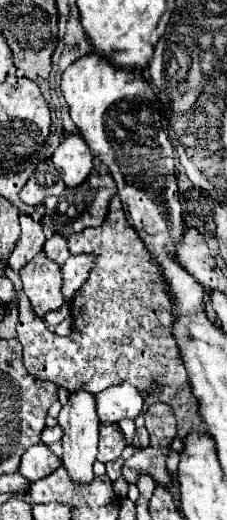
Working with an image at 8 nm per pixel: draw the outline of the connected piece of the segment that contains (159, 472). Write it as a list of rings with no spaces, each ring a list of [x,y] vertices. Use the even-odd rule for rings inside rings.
[[[155,402],[149,406],[149,410],[143,414],[145,426],[149,432],[149,446],[137,450],[129,460],[123,464],[123,478],[129,484],[135,484],[135,480],[147,472],[153,476],[157,486],[169,488],[171,486],[171,474],[167,474],[165,460],[171,452],[171,440],[177,432],[177,420],[171,412],[171,406],[163,402]]]

